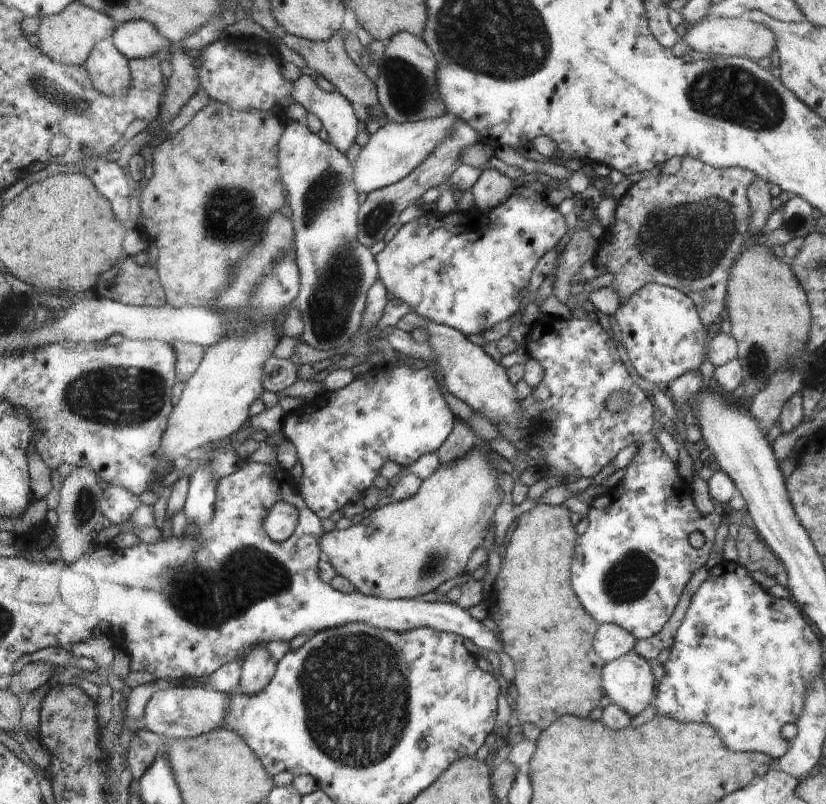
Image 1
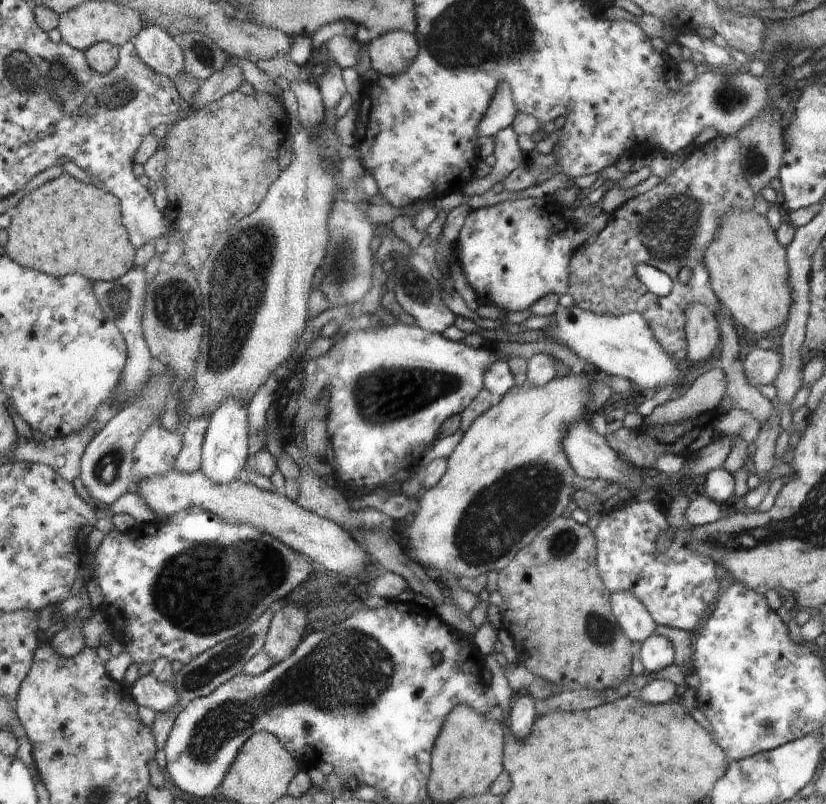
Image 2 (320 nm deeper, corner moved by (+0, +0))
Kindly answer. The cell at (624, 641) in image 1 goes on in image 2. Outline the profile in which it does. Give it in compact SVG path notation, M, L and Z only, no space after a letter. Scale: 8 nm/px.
M630 589L611 594L611 610L614 612L620 628L631 642L645 641L651 633L655 632L657 624L646 605L643 605Z

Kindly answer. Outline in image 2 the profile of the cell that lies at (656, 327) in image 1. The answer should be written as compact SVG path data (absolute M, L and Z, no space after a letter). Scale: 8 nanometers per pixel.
M776 347L752 349L743 362L746 378L756 388L761 384L774 384L781 366L781 354Z

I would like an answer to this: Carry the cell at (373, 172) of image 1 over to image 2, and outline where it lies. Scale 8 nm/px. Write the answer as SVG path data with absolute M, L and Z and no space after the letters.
M508 83L500 84L496 96L492 98L487 116L480 121L480 134L493 137L499 130L511 126L517 108L513 101L513 94Z

